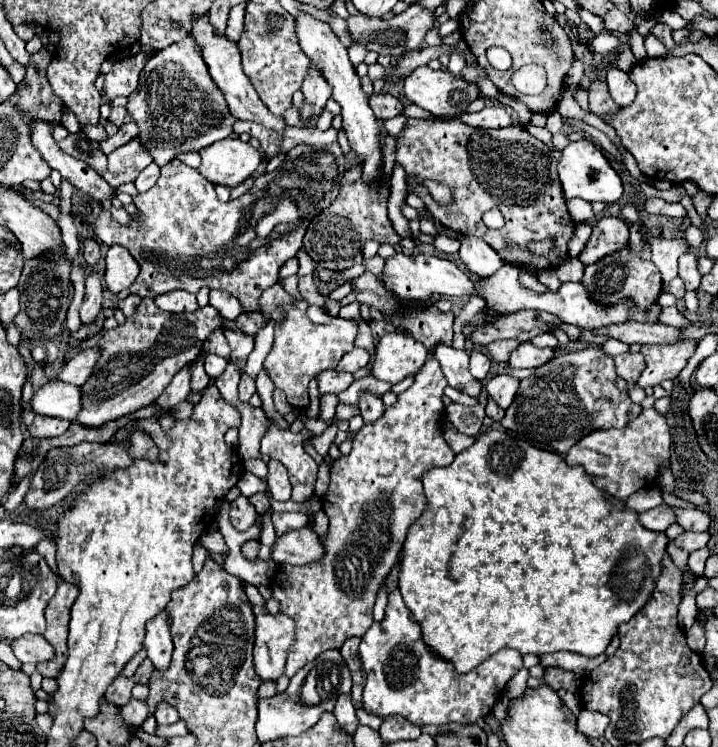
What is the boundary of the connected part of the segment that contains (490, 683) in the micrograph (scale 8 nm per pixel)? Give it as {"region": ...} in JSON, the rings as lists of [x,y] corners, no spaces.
{"region":[[[398,589],[388,597],[384,619],[374,623],[362,637],[360,659],[366,671],[364,709],[382,719],[388,715],[402,715],[416,725],[476,723],[492,711],[506,683],[522,669],[522,655],[516,649],[500,649],[474,671],[464,675],[456,673],[452,663],[426,649],[420,625],[410,619],[410,611]]]}

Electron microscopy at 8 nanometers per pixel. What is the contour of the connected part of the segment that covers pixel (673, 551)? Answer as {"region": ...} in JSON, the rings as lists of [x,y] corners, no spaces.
{"region":[[[670,539],[668,541],[668,547],[666,547],[666,553],[672,557],[672,561],[680,567],[684,567],[684,569],[688,569],[688,553],[684,551],[684,549],[680,549],[680,547],[676,547],[676,543]]]}

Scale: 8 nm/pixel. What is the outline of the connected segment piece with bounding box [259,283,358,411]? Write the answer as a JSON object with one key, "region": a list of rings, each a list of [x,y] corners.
{"region":[[[276,283],[262,293],[259,307],[269,313],[276,310],[285,314],[284,321],[274,327],[276,339],[274,339],[272,351],[268,353],[264,361],[264,369],[268,371],[274,387],[284,391],[288,403],[294,409],[304,411],[308,409],[306,385],[310,383],[310,379],[314,379],[318,371],[336,367],[342,355],[354,347],[354,339],[358,335],[358,323],[350,319],[342,319],[342,317],[336,317],[334,323],[326,323],[326,325],[312,323],[306,317],[308,303],[288,295],[280,283]]]}

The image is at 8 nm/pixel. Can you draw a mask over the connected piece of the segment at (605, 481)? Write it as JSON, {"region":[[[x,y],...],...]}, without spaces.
{"region":[[[654,409],[642,411],[624,429],[604,429],[594,431],[580,439],[564,459],[568,465],[582,465],[592,477],[594,485],[604,489],[610,497],[628,499],[646,483],[658,477],[658,469],[670,461],[670,429],[666,419]]]}

